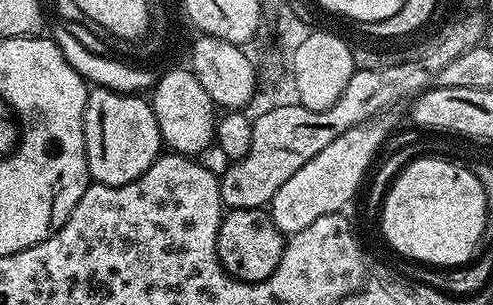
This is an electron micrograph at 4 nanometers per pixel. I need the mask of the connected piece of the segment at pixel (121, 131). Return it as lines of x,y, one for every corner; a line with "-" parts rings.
90,88
85,104
85,154
89,176
99,185
126,185
139,179
163,152
155,111
144,96

